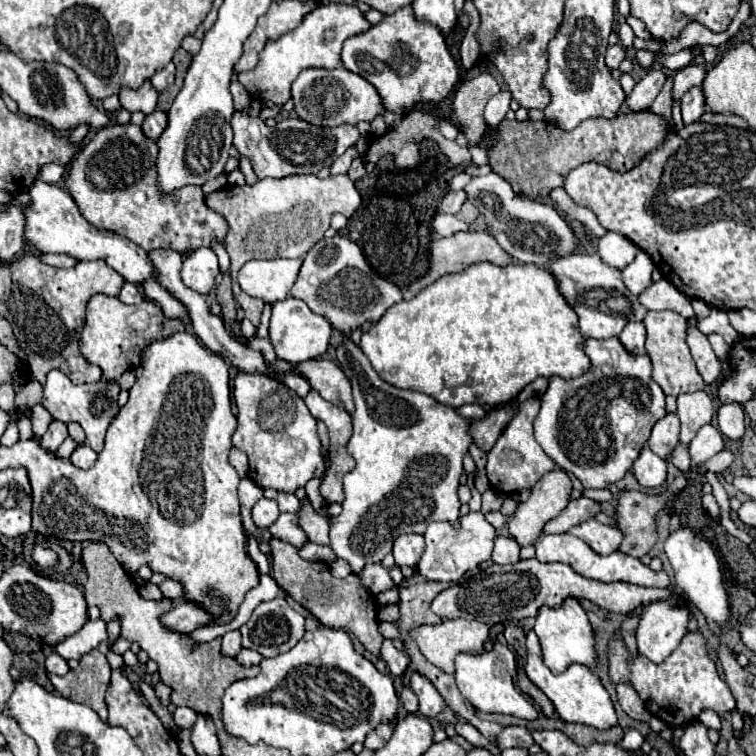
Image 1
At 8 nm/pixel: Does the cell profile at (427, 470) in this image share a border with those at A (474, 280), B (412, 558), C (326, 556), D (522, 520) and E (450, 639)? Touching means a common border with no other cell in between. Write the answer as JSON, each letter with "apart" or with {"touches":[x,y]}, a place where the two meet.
{"A":{"touches":[398,386]},"B":{"touches":[402,534]},"C":{"touches":[332,550]},"D":"apart","E":"apart"}

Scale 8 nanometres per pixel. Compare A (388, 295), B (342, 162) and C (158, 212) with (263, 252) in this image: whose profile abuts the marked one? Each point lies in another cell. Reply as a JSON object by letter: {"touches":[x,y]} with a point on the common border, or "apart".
{"A":{"touches":[313,245]},"B":{"touches":[339,174]},"C":{"touches":[218,213]}}

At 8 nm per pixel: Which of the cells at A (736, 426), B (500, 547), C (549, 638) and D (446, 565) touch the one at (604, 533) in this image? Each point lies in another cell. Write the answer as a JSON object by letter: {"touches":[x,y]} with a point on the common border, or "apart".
{"A":"apart","B":"apart","C":"apart","D":"apart"}

